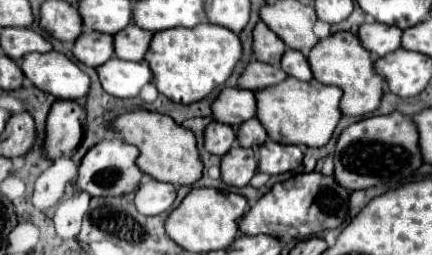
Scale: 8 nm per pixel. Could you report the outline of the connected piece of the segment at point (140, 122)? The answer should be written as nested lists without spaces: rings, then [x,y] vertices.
[[[133,111],[121,115],[115,123],[115,129],[123,133],[123,139],[135,145],[141,153],[137,157],[137,165],[143,173],[151,175],[157,181],[173,183],[175,187],[181,185],[193,185],[203,175],[203,161],[197,149],[197,139],[191,129],[181,127],[171,117],[161,113],[149,113],[149,111]]]

